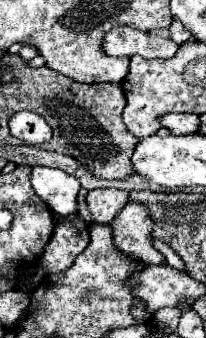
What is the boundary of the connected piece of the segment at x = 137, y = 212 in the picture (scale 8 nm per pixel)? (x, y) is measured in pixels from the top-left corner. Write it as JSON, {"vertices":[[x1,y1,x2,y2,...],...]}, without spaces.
{"vertices":[[128,202,124,212,116,220,112,220,114,242,116,246,136,260,144,260,148,264,162,264,164,256,152,246,148,234,154,230,154,220,150,210,140,202]]}

